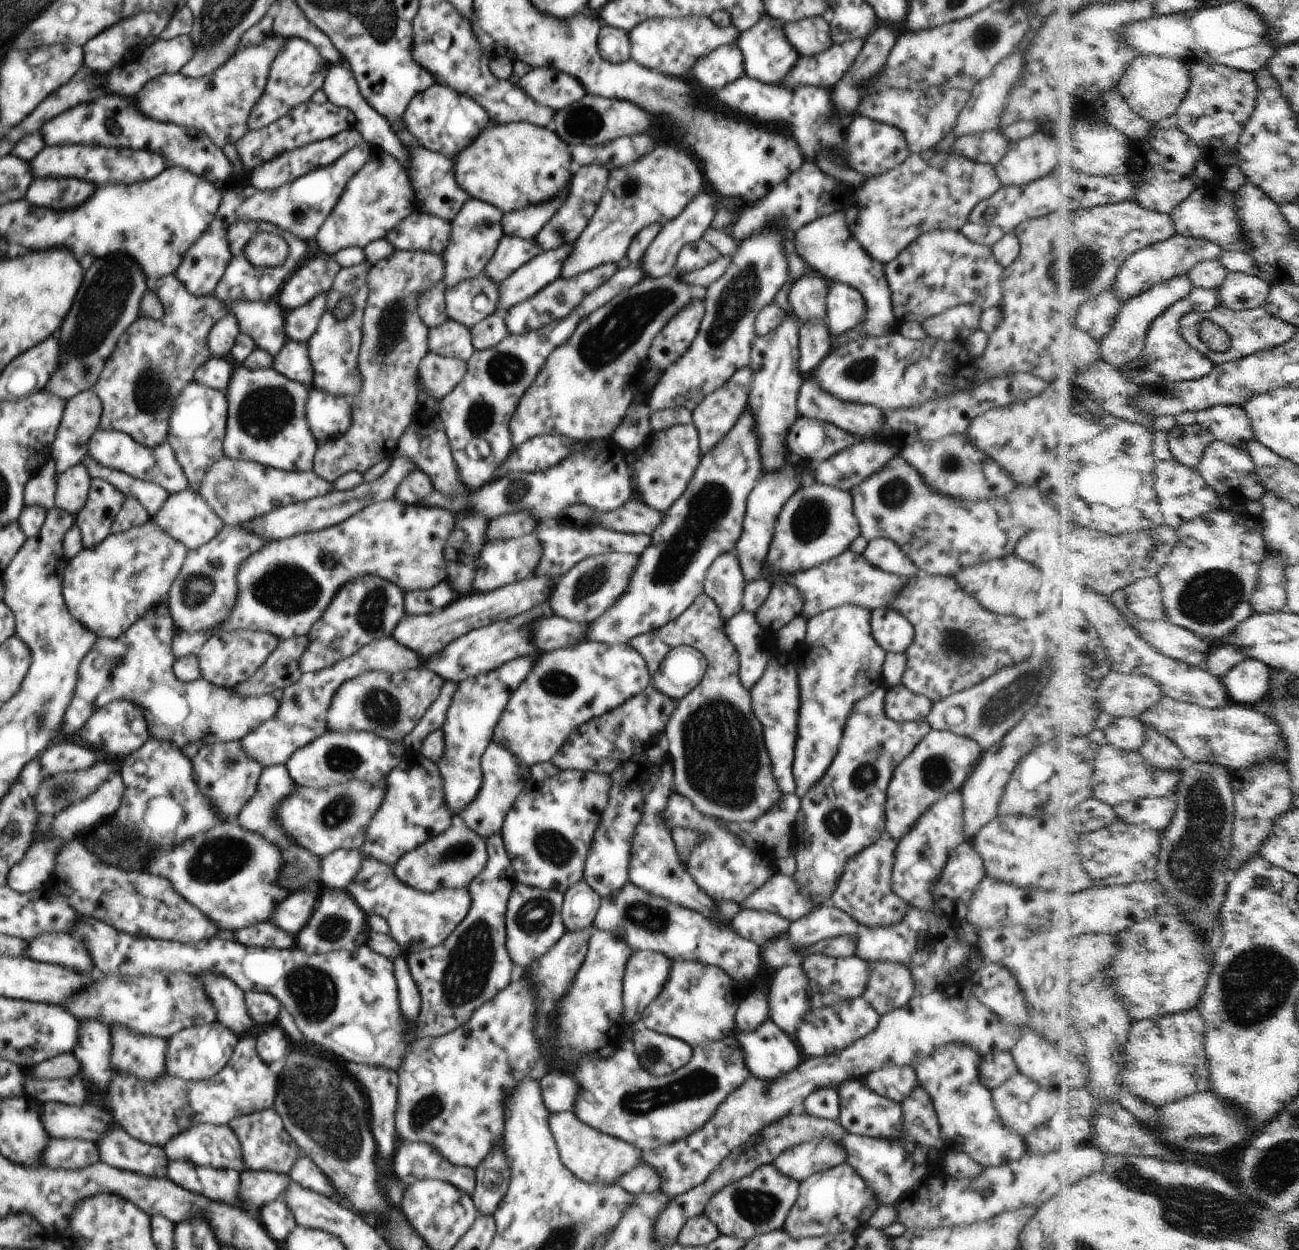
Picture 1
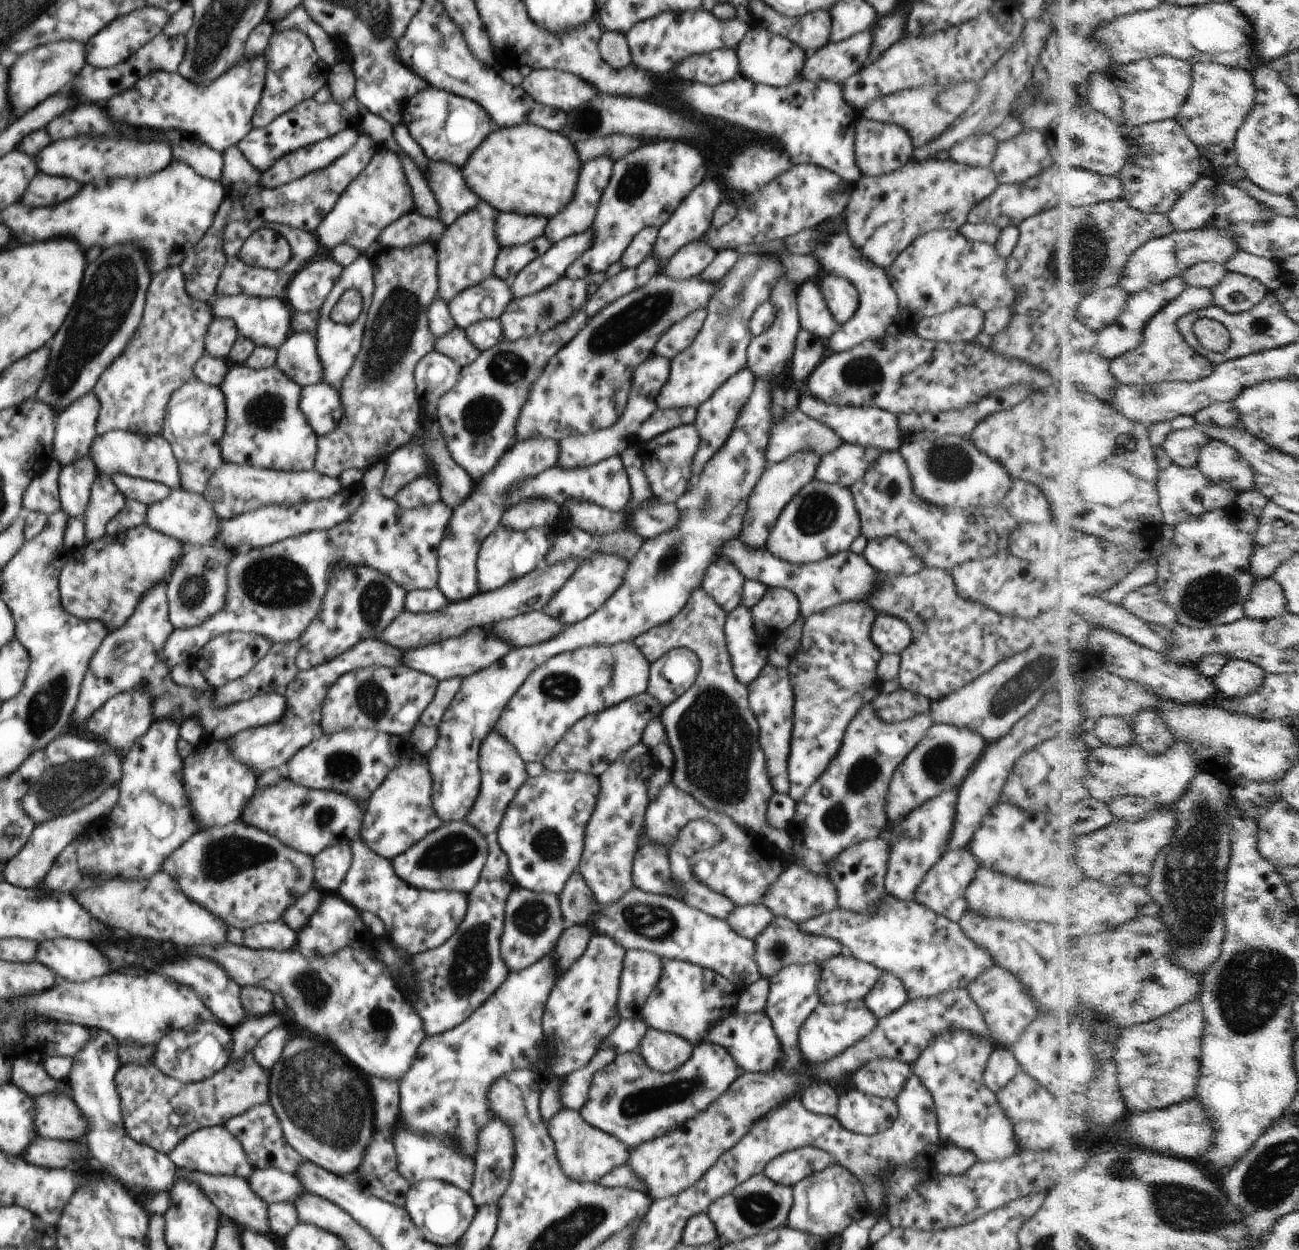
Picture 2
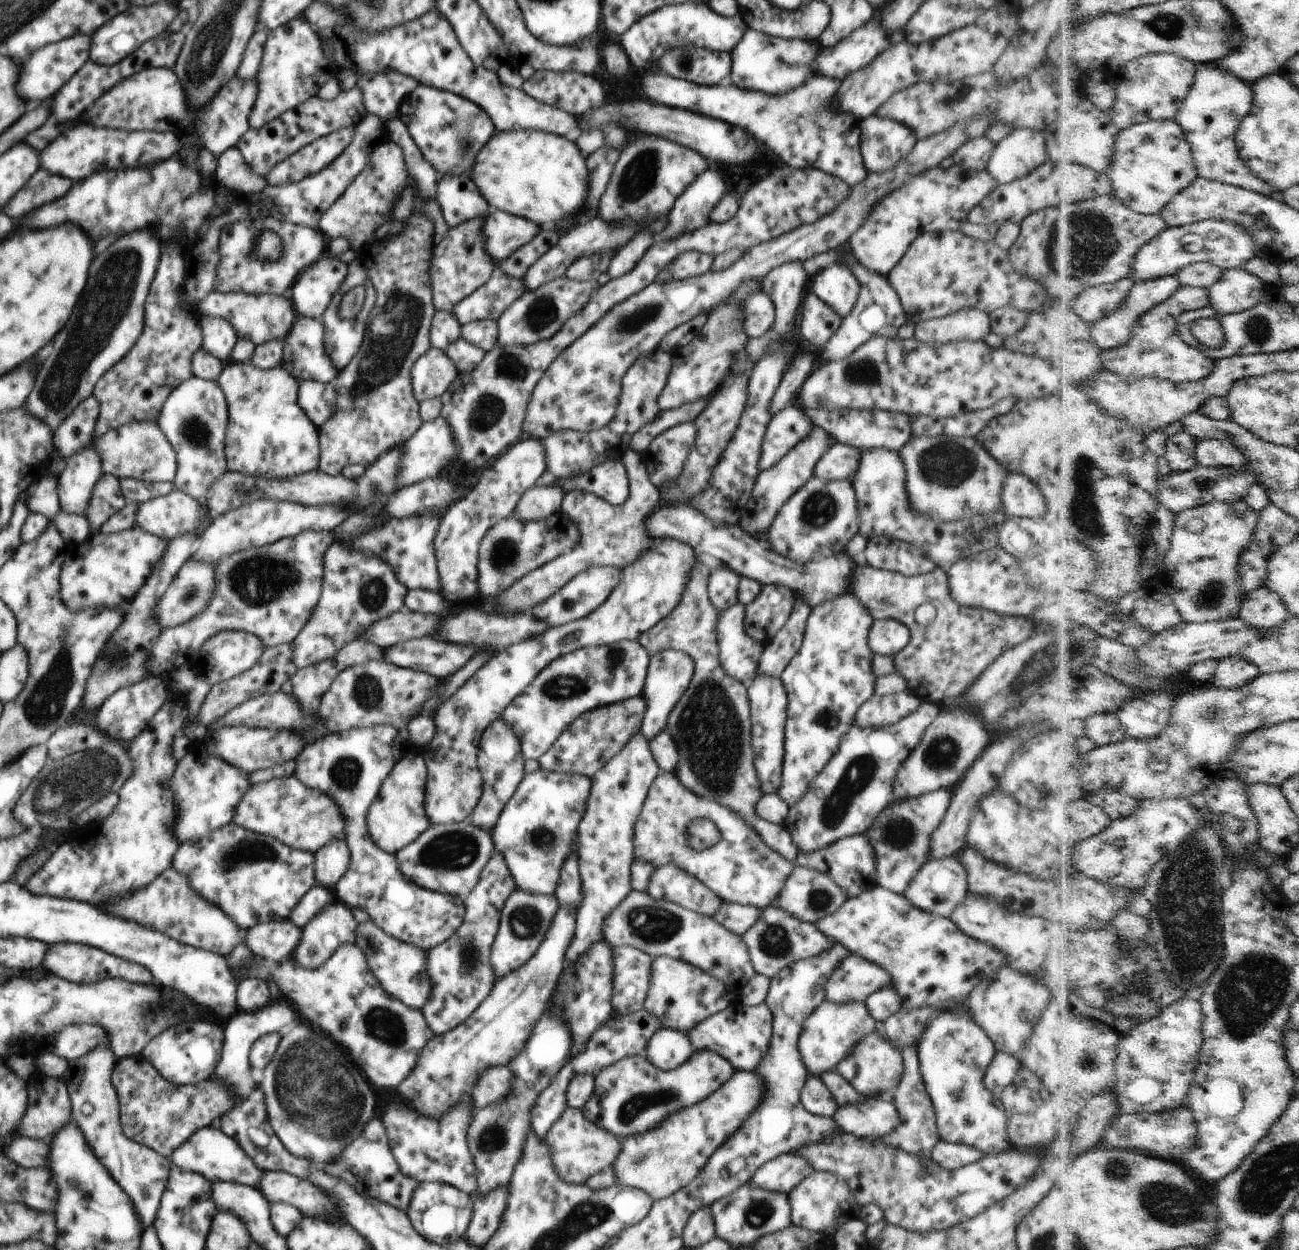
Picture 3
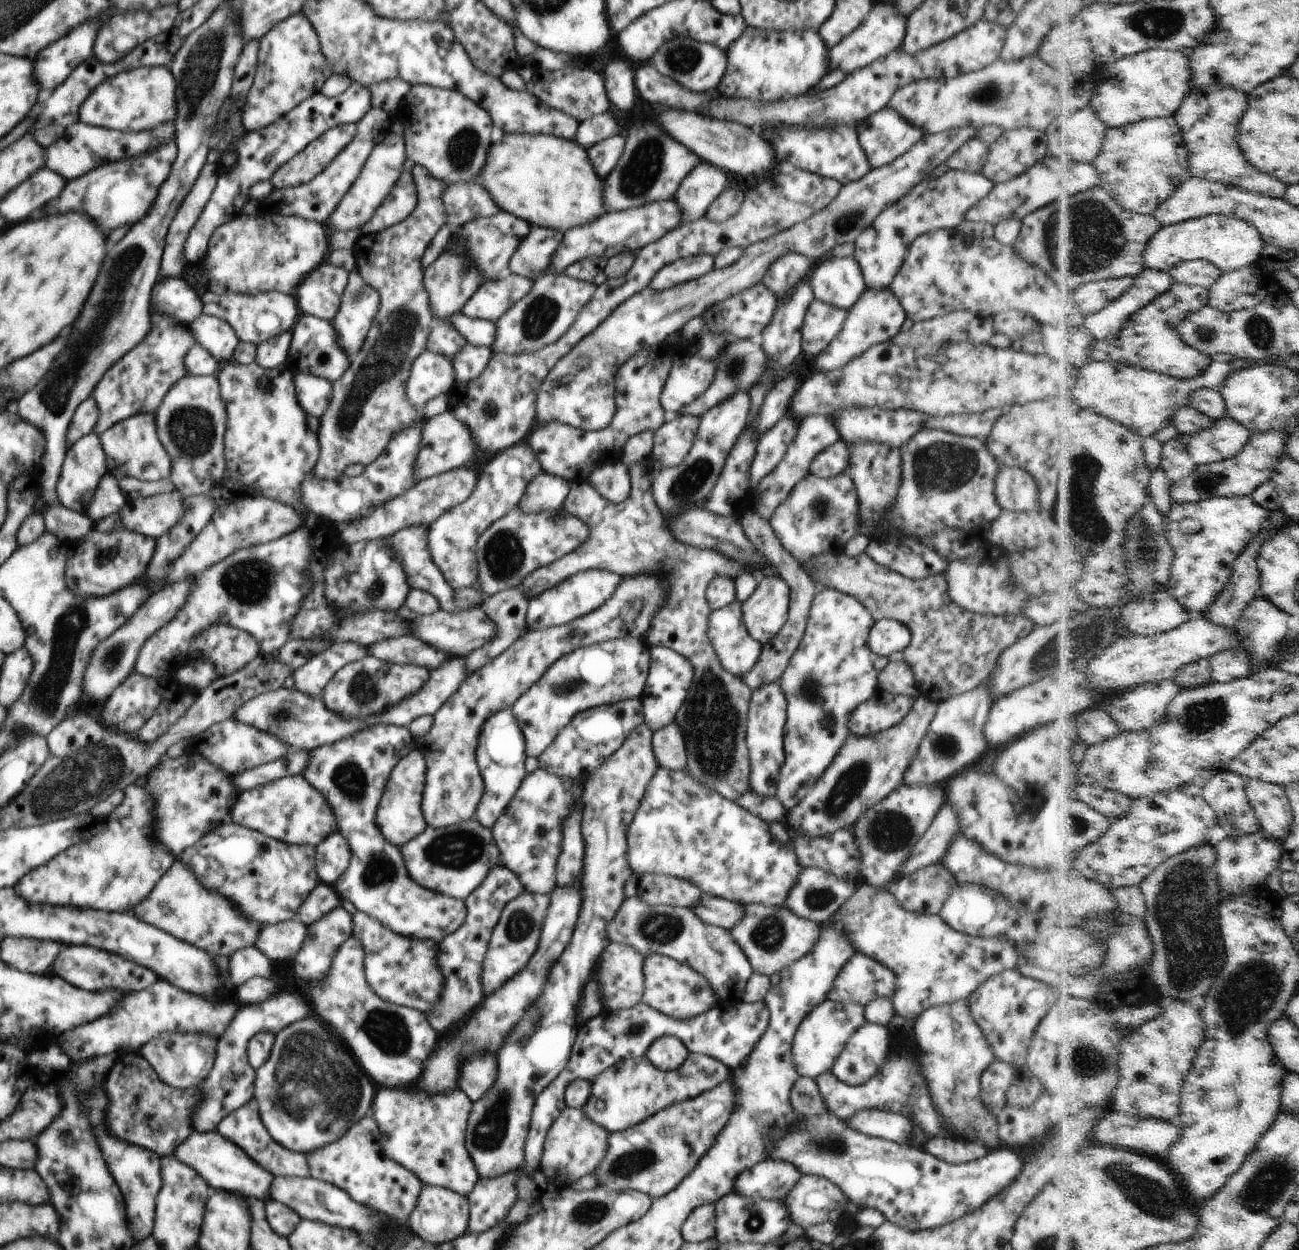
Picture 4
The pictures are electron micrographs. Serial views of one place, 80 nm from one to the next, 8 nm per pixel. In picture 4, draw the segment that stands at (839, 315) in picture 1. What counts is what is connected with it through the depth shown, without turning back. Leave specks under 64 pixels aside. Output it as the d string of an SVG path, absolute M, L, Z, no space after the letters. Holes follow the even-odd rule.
M849 257L824 258L814 263L811 287L816 299L848 311L865 291L867 284L858 261Z

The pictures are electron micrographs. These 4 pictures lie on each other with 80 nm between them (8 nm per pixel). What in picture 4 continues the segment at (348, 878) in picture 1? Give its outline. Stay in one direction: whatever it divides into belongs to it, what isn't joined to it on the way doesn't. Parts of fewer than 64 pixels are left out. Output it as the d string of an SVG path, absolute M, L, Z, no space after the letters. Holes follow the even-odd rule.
M332 833L315 846L315 867L320 882L334 886L348 868L351 850L345 836Z

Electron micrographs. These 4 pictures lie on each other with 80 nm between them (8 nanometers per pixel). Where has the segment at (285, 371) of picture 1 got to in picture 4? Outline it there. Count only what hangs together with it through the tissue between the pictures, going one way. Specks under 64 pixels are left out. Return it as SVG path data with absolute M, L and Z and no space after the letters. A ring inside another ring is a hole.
M302 315L295 322L288 349L288 358L285 367L294 373L312 373L314 376L326 379L328 382L336 382L346 372L350 364L350 357L338 346L334 329L331 322L312 315Z

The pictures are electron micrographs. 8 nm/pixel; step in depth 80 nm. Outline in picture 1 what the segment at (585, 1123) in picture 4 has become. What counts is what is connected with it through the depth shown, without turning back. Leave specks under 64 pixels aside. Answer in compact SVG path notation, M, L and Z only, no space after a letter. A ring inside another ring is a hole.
M572 1111L551 1113L549 1127L561 1161L575 1177L590 1184L616 1185L622 1175L642 1164L643 1150L584 1124Z

